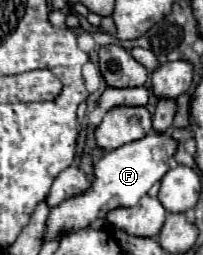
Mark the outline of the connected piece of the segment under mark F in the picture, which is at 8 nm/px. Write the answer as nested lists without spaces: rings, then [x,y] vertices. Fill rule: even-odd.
[[[154,131],[152,135],[146,135],[138,141],[132,141],[114,151],[108,151],[94,167],[94,183],[88,189],[88,193],[84,193],[82,197],[72,197],[62,205],[50,209],[46,239],[60,237],[62,229],[66,233],[84,229],[94,219],[104,217],[114,207],[136,205],[150,191],[150,187],[166,175],[168,161],[176,155],[176,149],[178,149],[178,141],[174,137],[170,137],[168,133]]]

